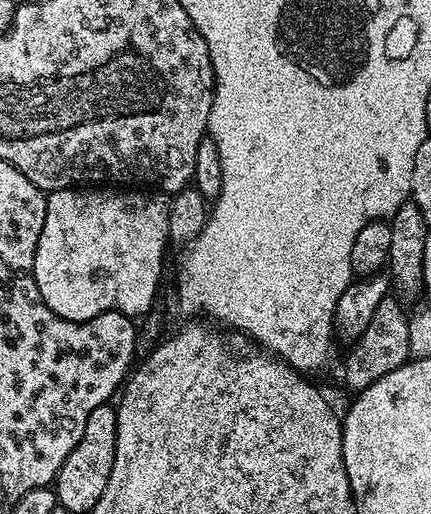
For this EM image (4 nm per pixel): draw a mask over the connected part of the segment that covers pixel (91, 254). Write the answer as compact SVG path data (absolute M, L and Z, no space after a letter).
M68 187L62 191L48 192L45 201L45 220L43 221L43 233L39 233L39 245L35 249L35 265L33 276L35 285L39 285L39 297L61 319L87 323L91 317L99 317L108 311L118 311L130 317L144 316L152 312L153 298L157 295L157 286L161 283L161 266L165 263L165 247L170 246L168 235L168 211L169 203L160 194L150 193L145 189L74 189Z

